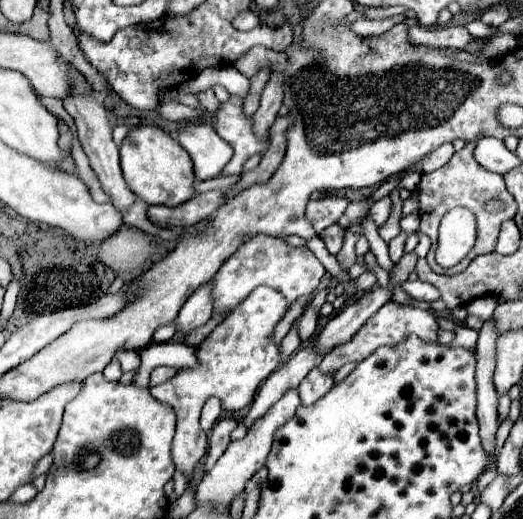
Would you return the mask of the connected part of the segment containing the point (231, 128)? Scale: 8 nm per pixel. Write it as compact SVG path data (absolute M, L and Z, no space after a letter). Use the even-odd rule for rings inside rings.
M231 95L229 101L219 105L215 117L217 135L233 147L233 159L225 165L221 175L239 175L249 157L261 155L267 149L269 139L255 135L253 119L243 113L243 97Z

